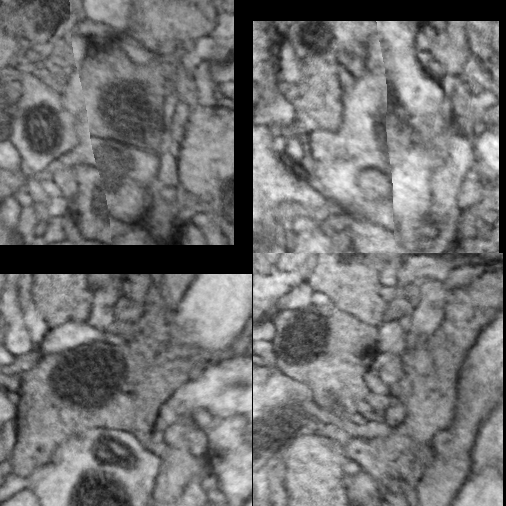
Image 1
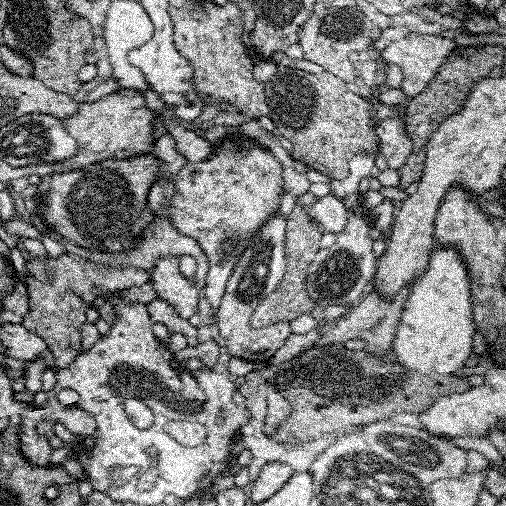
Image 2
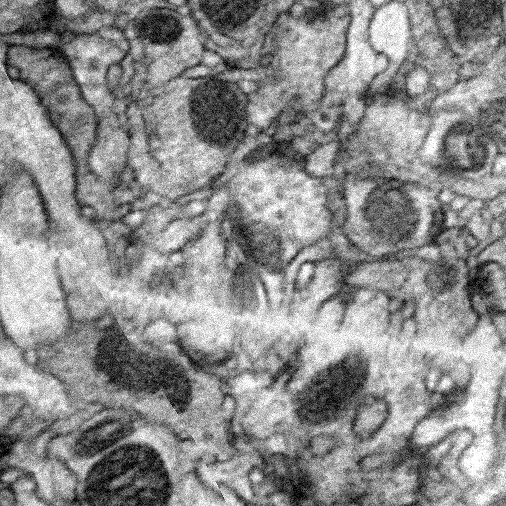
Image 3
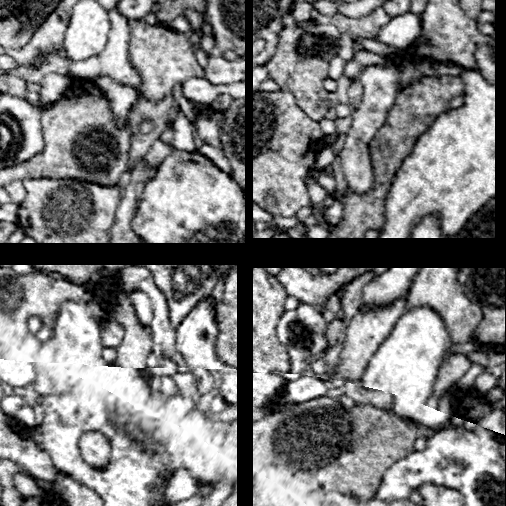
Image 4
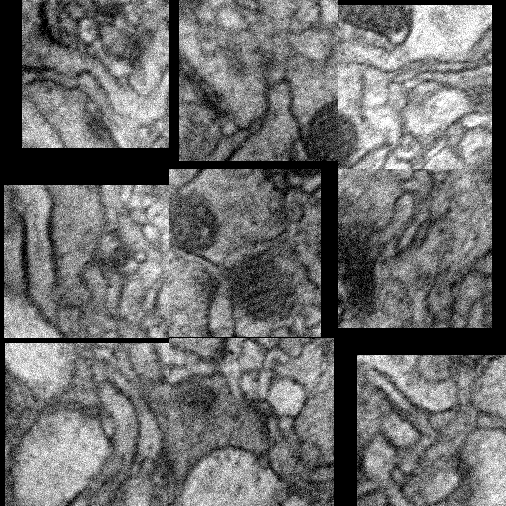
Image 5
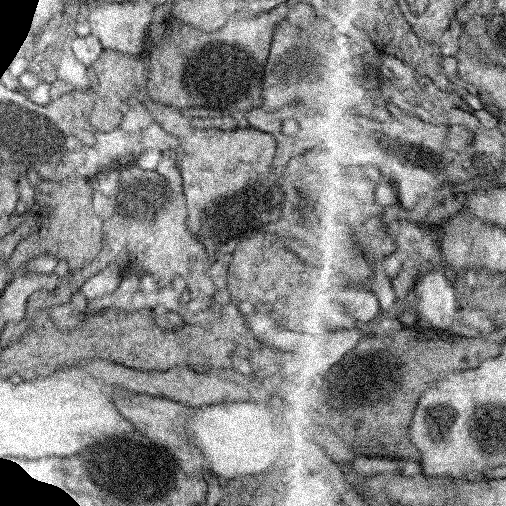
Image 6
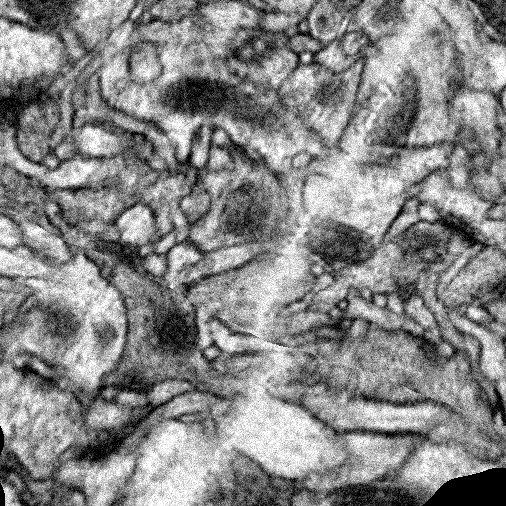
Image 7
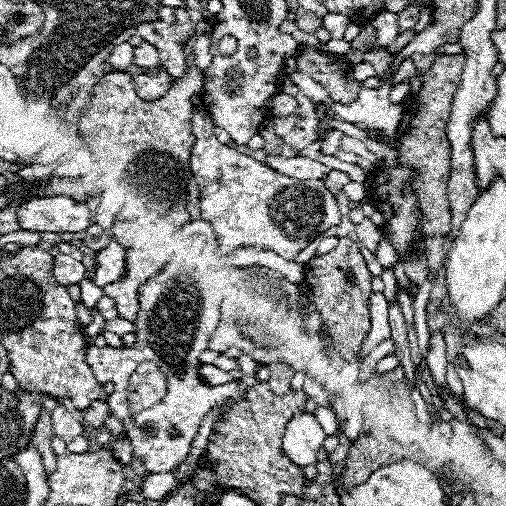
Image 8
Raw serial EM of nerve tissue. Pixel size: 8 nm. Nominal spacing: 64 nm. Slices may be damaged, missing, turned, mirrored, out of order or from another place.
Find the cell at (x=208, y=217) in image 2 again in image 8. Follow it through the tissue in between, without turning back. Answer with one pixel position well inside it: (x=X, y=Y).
(x=252, y=204)

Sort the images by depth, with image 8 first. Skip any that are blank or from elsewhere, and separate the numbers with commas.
8, 5, 7, 6, 1, 4, 3, 2

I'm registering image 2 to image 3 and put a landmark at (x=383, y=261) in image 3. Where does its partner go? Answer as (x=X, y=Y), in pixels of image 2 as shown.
(x=108, y=255)

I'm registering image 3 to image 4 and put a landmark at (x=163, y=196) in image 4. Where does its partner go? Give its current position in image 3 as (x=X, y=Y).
(x=300, y=188)

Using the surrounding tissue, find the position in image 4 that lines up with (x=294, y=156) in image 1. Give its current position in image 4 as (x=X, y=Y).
(x=26, y=418)

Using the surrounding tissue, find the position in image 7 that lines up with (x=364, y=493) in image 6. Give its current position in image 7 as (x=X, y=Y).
(x=130, y=424)

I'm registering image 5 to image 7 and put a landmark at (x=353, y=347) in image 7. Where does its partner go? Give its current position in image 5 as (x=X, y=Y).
(x=92, y=250)

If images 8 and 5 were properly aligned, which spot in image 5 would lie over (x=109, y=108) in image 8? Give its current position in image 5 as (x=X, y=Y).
(x=338, y=64)

